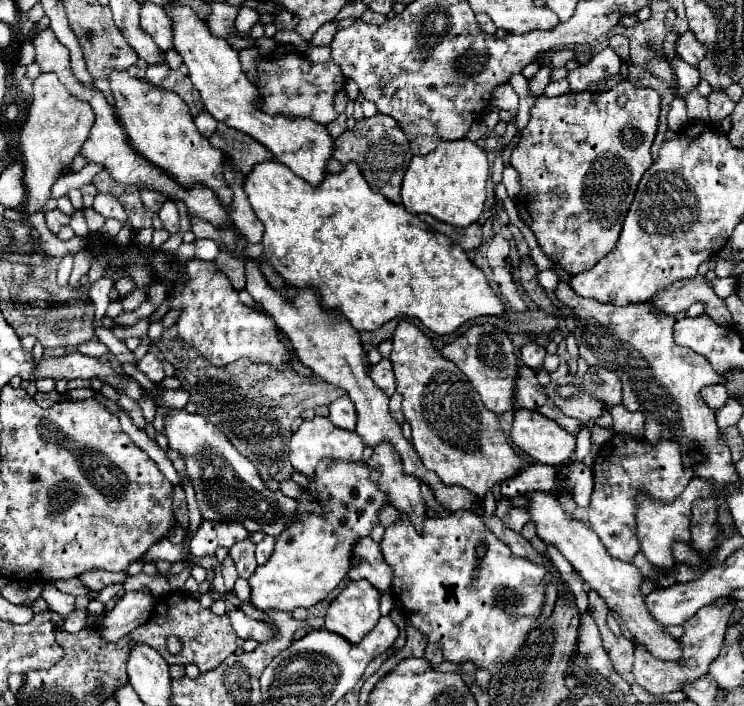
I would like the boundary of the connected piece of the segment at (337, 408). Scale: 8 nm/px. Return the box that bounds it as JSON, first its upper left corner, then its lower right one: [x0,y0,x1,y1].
[329,397,357,431]

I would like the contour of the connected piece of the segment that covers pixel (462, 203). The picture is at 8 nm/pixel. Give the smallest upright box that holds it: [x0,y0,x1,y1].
[401,139,489,227]

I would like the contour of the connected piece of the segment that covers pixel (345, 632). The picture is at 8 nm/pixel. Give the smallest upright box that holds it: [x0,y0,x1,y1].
[325,579,381,645]

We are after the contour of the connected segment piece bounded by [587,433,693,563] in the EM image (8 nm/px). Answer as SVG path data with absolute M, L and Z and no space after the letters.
M613 435L609 443L605 443L593 463L595 489L589 501L589 525L599 535L607 553L619 561L633 561L633 557L641 551L637 539L637 523L635 523L635 507L637 495L649 493L653 501L673 503L687 483L693 479L693 471L683 467L681 449L677 443L661 439L659 445L649 445L643 439L635 439L631 435Z

